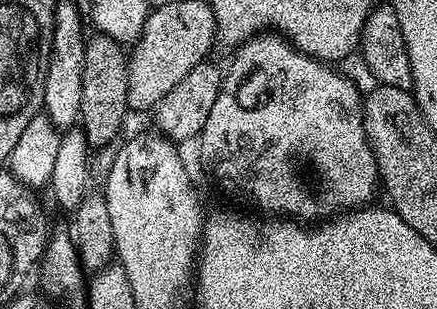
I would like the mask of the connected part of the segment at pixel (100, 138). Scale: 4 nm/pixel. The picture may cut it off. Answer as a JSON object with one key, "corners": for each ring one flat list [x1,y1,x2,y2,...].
{"corners":[[96,32,85,41,86,56,84,57,84,67,82,68,82,104,80,105,79,129,84,132,85,143,89,147,108,148,113,144,112,140,120,130,120,125,124,122,124,117,130,114,128,104,128,60,129,55,125,47,114,41,110,36]]}

